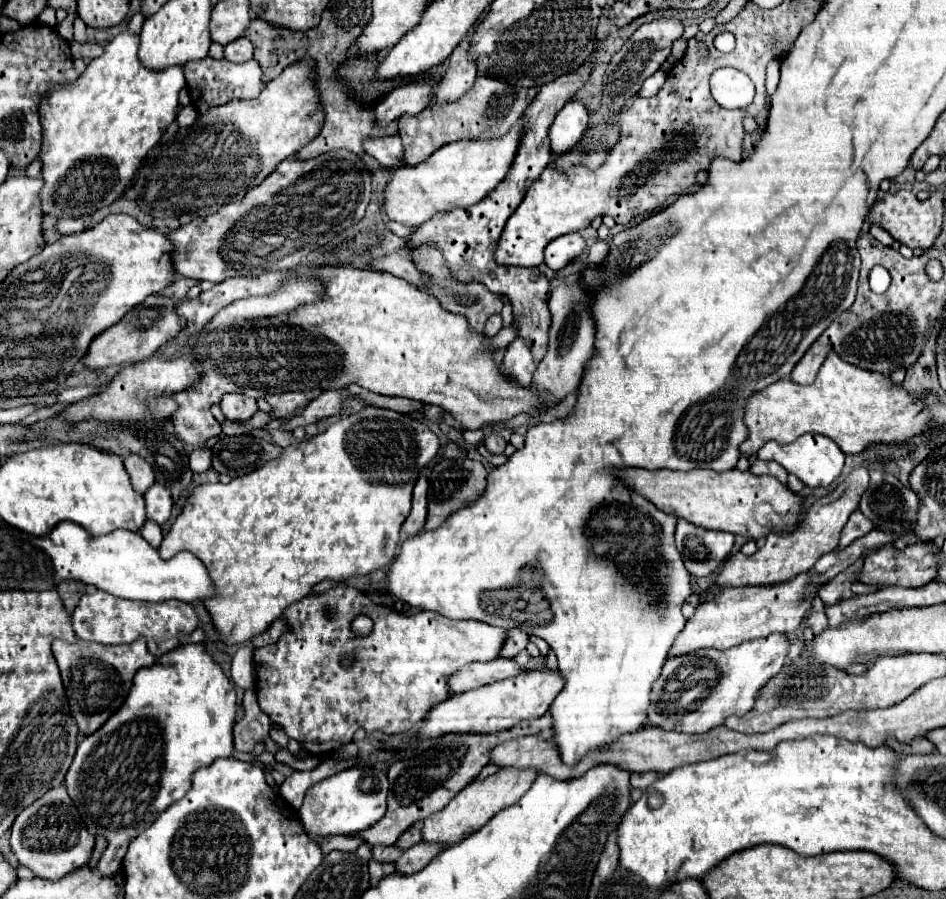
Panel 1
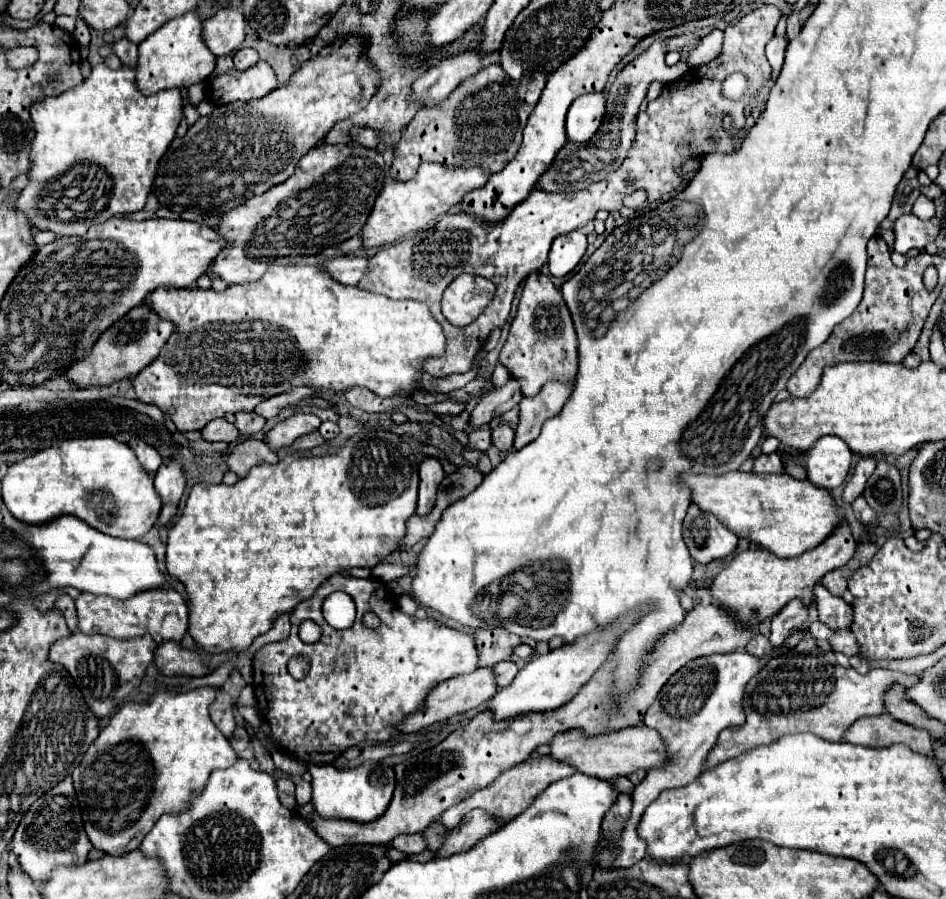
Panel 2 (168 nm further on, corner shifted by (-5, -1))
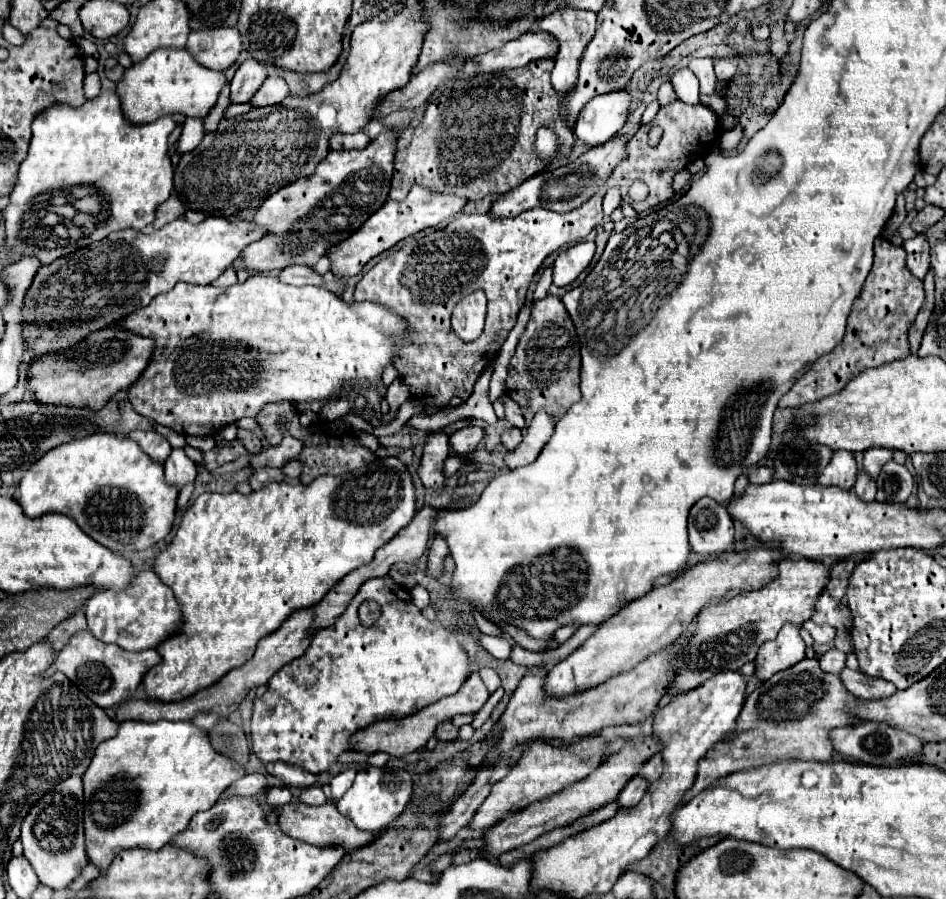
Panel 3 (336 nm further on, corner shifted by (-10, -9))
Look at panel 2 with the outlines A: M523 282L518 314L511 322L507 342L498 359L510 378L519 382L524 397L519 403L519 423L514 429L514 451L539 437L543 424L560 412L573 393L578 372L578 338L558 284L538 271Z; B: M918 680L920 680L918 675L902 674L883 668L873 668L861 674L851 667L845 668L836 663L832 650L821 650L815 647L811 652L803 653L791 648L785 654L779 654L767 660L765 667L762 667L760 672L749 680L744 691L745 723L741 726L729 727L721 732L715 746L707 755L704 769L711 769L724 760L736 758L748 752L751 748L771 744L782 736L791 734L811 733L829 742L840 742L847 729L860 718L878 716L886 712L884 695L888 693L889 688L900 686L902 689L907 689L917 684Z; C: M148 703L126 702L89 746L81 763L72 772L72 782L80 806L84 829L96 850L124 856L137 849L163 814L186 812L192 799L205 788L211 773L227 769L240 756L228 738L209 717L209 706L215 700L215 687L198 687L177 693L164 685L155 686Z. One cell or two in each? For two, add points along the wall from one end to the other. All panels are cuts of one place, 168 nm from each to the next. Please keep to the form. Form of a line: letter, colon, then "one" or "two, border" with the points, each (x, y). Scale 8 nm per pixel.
A: two, border (573, 385), (550, 380), (534, 395), (524, 398)
B: one
C: one

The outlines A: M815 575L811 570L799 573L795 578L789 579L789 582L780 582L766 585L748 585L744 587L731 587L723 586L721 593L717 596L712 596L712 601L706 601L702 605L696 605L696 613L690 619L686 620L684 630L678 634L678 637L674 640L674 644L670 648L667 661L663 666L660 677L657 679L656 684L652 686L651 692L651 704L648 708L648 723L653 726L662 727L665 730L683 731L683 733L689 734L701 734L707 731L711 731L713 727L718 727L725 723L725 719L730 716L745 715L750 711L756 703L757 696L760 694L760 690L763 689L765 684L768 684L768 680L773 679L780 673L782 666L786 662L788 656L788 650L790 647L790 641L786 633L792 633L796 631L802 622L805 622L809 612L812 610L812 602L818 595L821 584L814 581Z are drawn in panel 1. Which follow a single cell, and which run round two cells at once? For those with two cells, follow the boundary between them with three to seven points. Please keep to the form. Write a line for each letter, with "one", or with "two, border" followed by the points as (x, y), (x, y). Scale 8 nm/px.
A: two, border (785, 634), (771, 632), (765, 637), (743, 640), (728, 648), (702, 647), (668, 658)

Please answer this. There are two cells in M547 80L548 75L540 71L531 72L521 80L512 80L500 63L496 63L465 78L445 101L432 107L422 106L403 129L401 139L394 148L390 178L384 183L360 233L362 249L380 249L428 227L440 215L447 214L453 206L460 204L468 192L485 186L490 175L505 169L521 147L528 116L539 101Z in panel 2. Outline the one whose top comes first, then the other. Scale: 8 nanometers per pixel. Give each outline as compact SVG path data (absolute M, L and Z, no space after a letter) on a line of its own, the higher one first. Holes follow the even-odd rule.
M500 63L493 64L480 70L478 74L465 78L465 81L461 81L445 101L432 107L422 106L413 120L403 129L401 139L394 148L389 179L398 182L409 181L415 177L417 169L423 162L442 164L452 169L481 167L489 175L501 172L505 169L505 165L517 155L528 116L539 101L547 80L548 75L540 71L531 72L521 80L512 80L506 75Z
M433 162L421 163L415 177L409 181L398 182L389 179L384 183L380 196L377 197L372 212L361 230L362 249L380 249L386 244L428 227L440 215L447 214L453 206L460 204L468 192L485 186L489 180L489 173L481 167L452 169Z

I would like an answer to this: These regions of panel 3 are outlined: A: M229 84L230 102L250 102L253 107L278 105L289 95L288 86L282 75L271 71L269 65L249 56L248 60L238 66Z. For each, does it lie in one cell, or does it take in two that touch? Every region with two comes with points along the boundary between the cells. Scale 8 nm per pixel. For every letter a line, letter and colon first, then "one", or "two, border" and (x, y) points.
A: two, border (271, 71), (250, 97), (249, 101)

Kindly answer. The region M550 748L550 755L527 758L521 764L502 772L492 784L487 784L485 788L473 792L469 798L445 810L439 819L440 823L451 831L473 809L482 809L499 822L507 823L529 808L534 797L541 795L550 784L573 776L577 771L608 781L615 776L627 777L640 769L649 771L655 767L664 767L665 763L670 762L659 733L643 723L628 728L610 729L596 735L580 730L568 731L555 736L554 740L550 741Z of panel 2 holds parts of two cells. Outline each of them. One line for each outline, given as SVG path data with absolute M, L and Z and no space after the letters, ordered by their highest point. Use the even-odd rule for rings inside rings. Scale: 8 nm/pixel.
M643 723L628 728L610 729L600 734L590 735L580 730L568 731L559 734L550 741L550 757L567 763L580 773L608 781L615 776L627 777L632 772L644 769L664 767L670 762L664 741L653 728Z
M550 755L527 758L521 764L502 772L492 784L487 784L485 788L473 792L469 798L465 798L459 804L445 810L439 821L443 824L443 827L451 831L473 809L482 809L482 811L486 811L490 816L493 816L494 819L498 819L499 822L507 823L522 814L526 808L529 808L530 804L534 802L534 797L541 795L550 784L563 780L565 777L573 776L577 771L577 769L568 766L567 763L553 759Z

